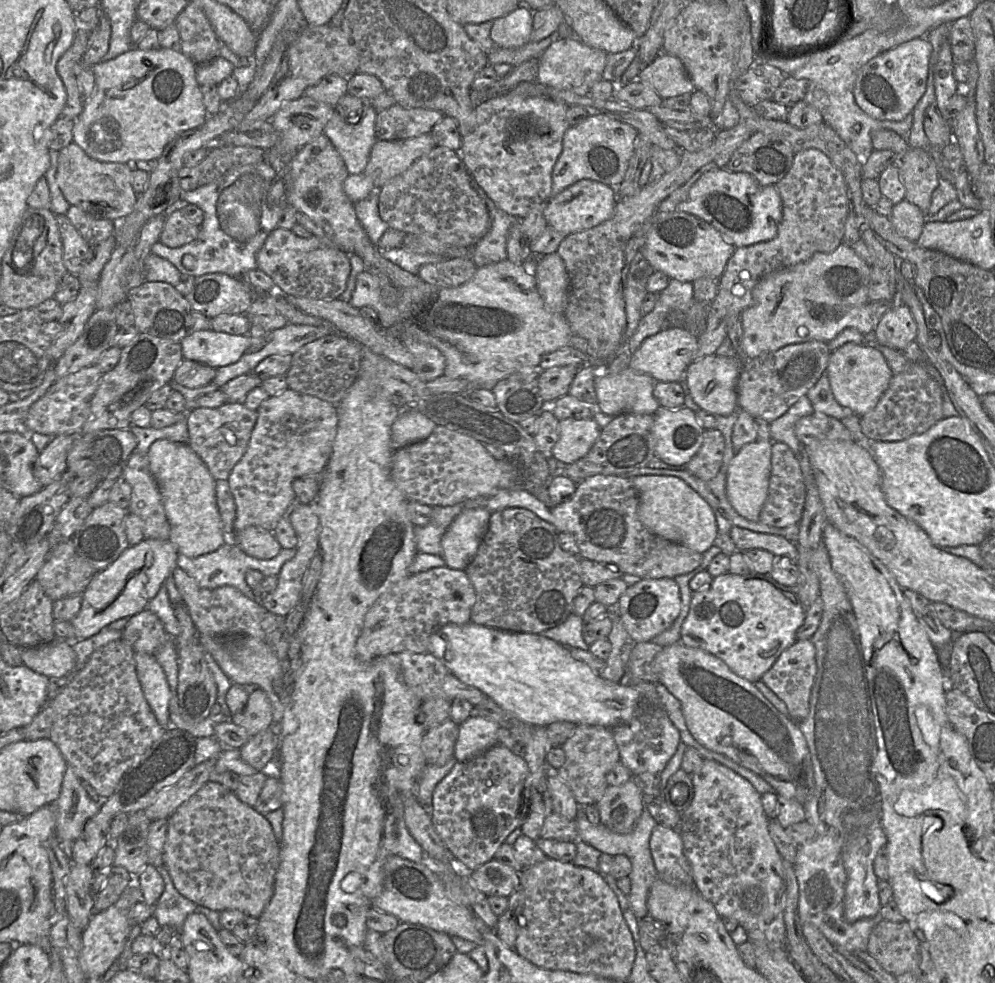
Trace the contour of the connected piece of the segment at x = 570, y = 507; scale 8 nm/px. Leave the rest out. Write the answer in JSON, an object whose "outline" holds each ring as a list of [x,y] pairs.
{"outline":[[[595,475],[578,483],[570,500],[551,509],[552,524],[558,532],[573,535],[579,547],[580,558],[615,564],[623,574],[632,574],[639,576],[641,579],[674,579],[695,570],[701,564],[703,554],[648,531],[639,519],[639,504],[639,493],[631,479],[620,476]]]}

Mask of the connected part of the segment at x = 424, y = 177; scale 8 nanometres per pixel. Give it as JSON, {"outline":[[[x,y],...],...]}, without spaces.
{"outline":[[[436,146],[376,191],[379,194],[379,215],[394,230],[426,234],[448,245],[470,247],[481,240],[490,228],[486,204],[473,189],[469,171],[458,153],[444,146]]]}

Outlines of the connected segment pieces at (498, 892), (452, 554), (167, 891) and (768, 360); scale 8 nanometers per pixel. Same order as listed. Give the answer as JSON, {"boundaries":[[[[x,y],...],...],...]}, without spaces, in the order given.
{"boundaries":[[[[492,859],[469,872],[477,889],[489,896],[510,896],[520,887],[519,873],[496,859]]],[[[469,508],[453,520],[441,539],[441,557],[447,567],[466,569],[488,530],[491,514],[484,508]]],[[[164,865],[156,868],[164,880],[165,888],[155,905],[153,916],[161,927],[168,925],[182,933],[185,918],[191,913],[197,913],[198,905],[177,891]]],[[[811,340],[789,344],[774,352],[745,360],[737,382],[739,409],[768,423],[785,414],[814,387],[828,366],[831,351],[826,342]]]]}

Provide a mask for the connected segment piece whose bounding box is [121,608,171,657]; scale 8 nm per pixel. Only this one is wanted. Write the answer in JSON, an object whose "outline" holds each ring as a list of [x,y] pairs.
{"outline":[[[149,609],[129,618],[122,630],[122,637],[134,650],[155,657],[155,652],[171,636],[165,631],[161,620]]]}

